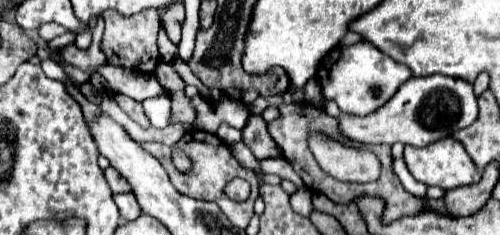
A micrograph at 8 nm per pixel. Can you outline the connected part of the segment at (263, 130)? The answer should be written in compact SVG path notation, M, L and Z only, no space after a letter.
M251 114L247 126L243 128L243 144L255 154L255 158L279 158L279 146L269 138L267 122L259 114Z

